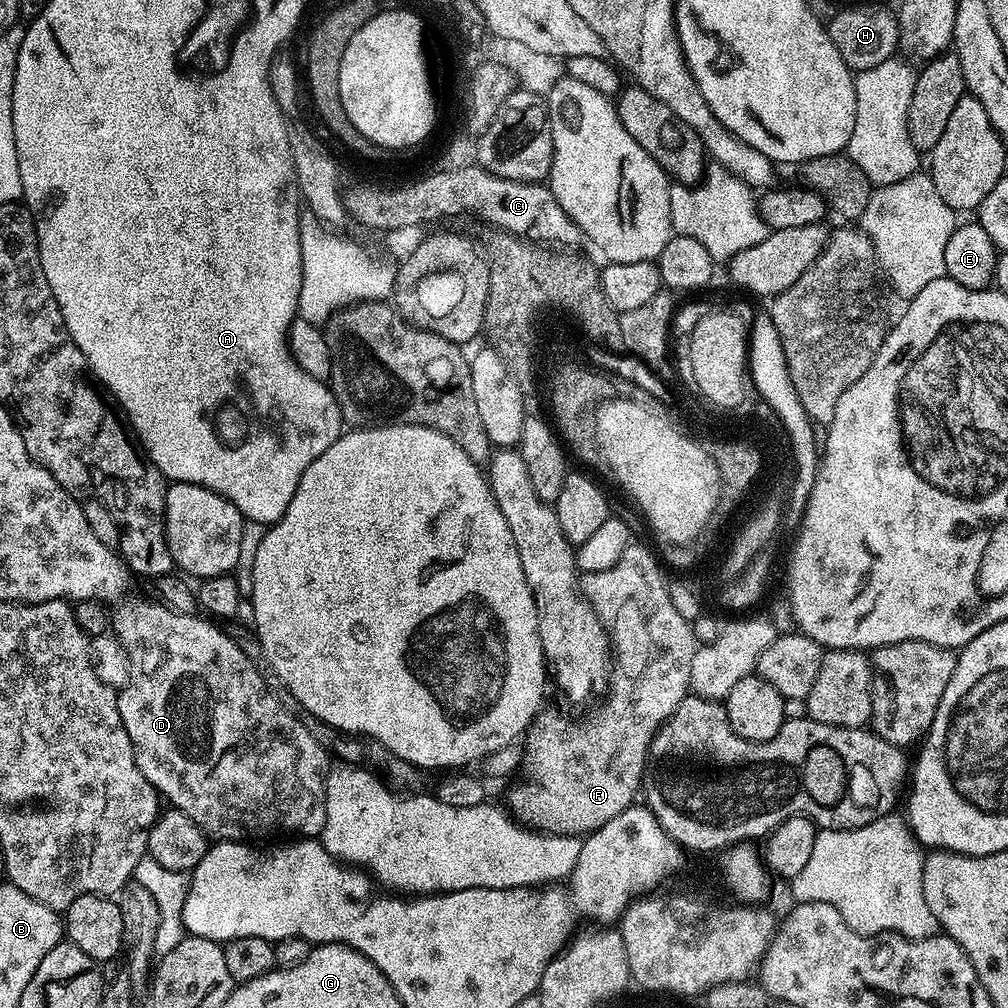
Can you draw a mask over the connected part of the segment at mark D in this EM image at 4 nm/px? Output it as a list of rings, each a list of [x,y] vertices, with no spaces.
[[[136,596],[133,600],[124,600],[110,616],[110,628],[128,655],[130,662],[130,678],[125,688],[118,692],[118,714],[122,714],[122,726],[126,726],[126,734],[130,734],[130,742],[134,746],[134,754],[138,754],[138,770],[151,784],[157,793],[171,807],[182,810],[204,831],[204,835],[213,841],[235,840],[248,842],[251,836],[284,836],[280,838],[316,838],[326,826],[326,778],[330,767],[330,753],[306,730],[303,719],[299,715],[287,712],[282,706],[279,695],[271,692],[266,686],[261,669],[252,659],[236,645],[227,631],[215,628],[211,619],[197,614],[178,614],[161,604],[159,599],[143,600]]]

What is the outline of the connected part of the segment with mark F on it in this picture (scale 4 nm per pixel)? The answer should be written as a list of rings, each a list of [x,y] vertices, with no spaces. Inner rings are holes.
[[[636,542],[629,543],[621,558],[618,559],[616,565],[608,570],[602,570],[600,573],[587,573],[582,580],[582,591],[584,597],[590,602],[590,606],[596,611],[596,617],[600,619],[601,629],[612,631],[612,648],[616,651],[616,661],[612,664],[612,693],[608,696],[608,701],[604,704],[604,709],[593,718],[589,724],[564,724],[564,720],[556,712],[541,711],[536,719],[532,721],[527,733],[526,739],[523,741],[524,760],[522,765],[522,775],[524,780],[520,780],[508,792],[508,804],[506,808],[509,813],[519,823],[525,826],[535,826],[540,830],[547,830],[557,834],[566,836],[579,836],[581,838],[590,832],[596,832],[602,826],[606,826],[606,822],[610,822],[610,818],[618,818],[622,814],[622,810],[633,807],[632,800],[641,791],[644,782],[644,765],[648,759],[648,747],[654,738],[654,734],[658,731],[670,718],[670,714],[674,714],[674,710],[678,710],[681,702],[690,695],[692,683],[690,682],[690,662],[694,662],[694,654],[698,647],[698,639],[696,640],[696,632],[691,623],[678,614],[677,608],[670,602],[670,594],[668,593],[669,581],[660,573],[657,557],[654,555],[653,549],[643,548]]]

